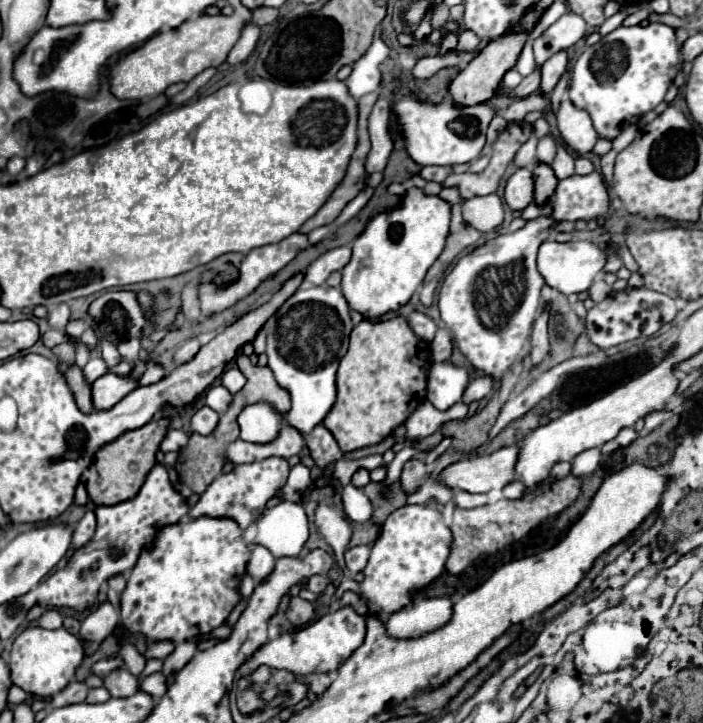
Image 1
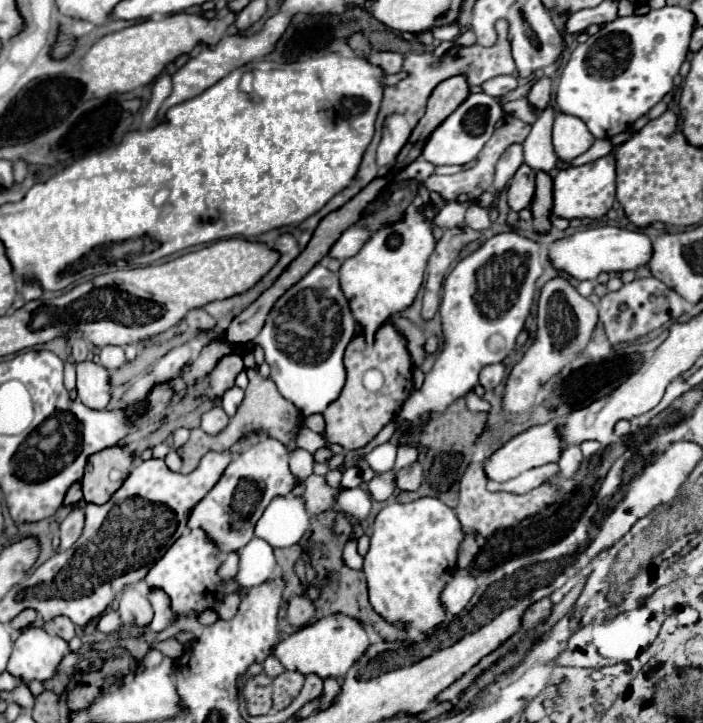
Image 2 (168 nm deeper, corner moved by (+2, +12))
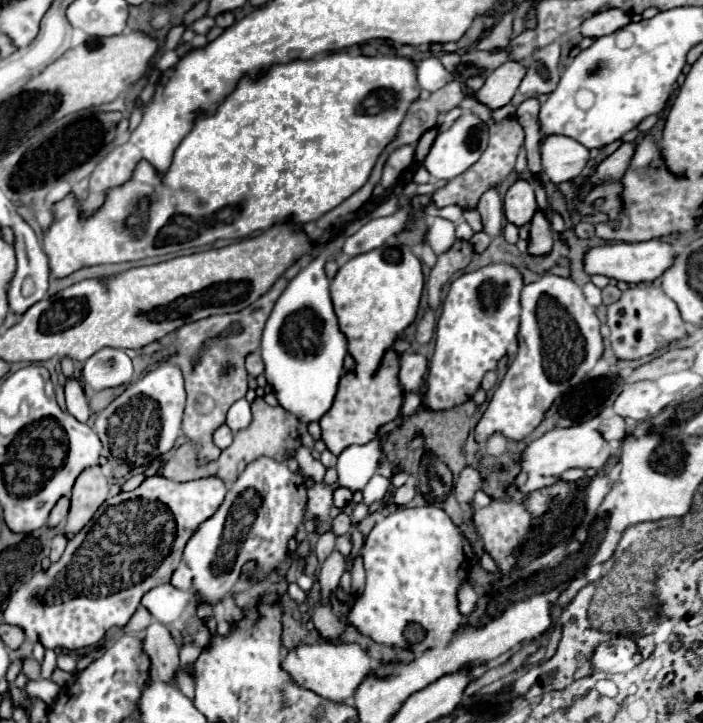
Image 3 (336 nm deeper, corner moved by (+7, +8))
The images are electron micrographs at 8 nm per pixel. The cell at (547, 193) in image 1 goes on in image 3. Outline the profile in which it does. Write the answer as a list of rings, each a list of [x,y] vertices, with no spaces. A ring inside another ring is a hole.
[[[538,211],[530,223],[528,253],[530,255],[548,255],[552,251],[552,227],[542,211]]]

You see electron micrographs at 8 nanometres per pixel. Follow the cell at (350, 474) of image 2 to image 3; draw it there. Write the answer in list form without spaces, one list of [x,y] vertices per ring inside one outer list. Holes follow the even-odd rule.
[[[336,487],[336,491],[334,491],[334,505],[338,509],[342,509],[350,501],[352,501],[352,491],[350,489],[344,489],[344,487]]]

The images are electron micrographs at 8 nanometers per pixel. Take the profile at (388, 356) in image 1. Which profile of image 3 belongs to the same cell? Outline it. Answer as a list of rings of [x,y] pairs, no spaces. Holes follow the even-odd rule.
[[[388,351],[384,355],[384,361],[378,369],[378,373],[370,379],[370,385],[356,383],[354,373],[348,373],[340,379],[334,403],[332,403],[330,411],[320,419],[322,441],[334,455],[340,455],[350,445],[366,445],[368,441],[372,441],[376,437],[376,433],[382,425],[394,421],[400,415],[402,403],[404,403],[404,391],[398,383],[396,353]]]

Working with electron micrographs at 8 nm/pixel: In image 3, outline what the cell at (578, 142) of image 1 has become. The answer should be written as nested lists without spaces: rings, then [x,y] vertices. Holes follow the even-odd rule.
[[[562,135],[544,139],[540,145],[540,155],[544,175],[556,185],[574,181],[590,159],[590,153],[584,145],[578,145],[578,141]]]

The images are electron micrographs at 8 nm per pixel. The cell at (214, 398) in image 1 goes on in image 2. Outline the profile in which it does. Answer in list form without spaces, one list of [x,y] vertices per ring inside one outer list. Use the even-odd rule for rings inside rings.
[[[239,387],[227,389],[227,391],[223,393],[223,397],[221,397],[221,407],[223,407],[223,411],[231,417],[231,413],[235,413],[235,409],[237,409],[237,405],[239,405],[241,399],[243,399],[243,389],[239,389]]]

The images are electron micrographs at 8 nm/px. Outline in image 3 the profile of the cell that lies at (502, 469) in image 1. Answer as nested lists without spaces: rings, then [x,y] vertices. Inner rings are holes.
[[[572,425],[568,429],[552,429],[540,439],[532,441],[526,451],[524,459],[520,463],[524,473],[538,473],[538,475],[562,475],[568,469],[600,469],[610,457],[610,445],[608,441],[596,431],[586,425]]]

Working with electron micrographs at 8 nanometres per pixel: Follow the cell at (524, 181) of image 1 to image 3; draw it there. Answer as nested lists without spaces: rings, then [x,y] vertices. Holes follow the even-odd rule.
[[[518,179],[504,197],[506,219],[510,223],[514,223],[516,227],[522,227],[532,221],[536,211],[538,211],[538,205],[536,205],[536,197],[534,197],[534,187],[528,181]]]

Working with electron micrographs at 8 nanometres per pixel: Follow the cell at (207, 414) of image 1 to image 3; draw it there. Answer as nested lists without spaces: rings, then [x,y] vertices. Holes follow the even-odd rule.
[[[222,425],[222,429],[218,429],[218,433],[214,433],[214,443],[220,447],[220,449],[226,449],[230,443],[232,443],[232,431],[226,427],[226,425]]]

